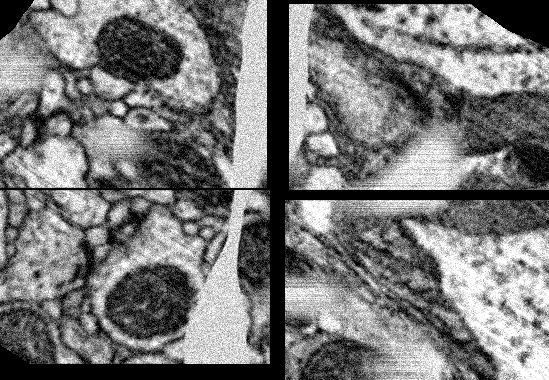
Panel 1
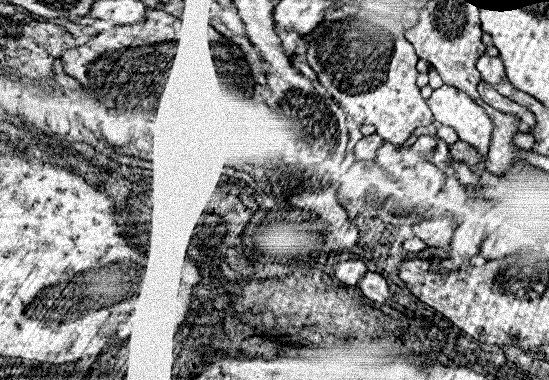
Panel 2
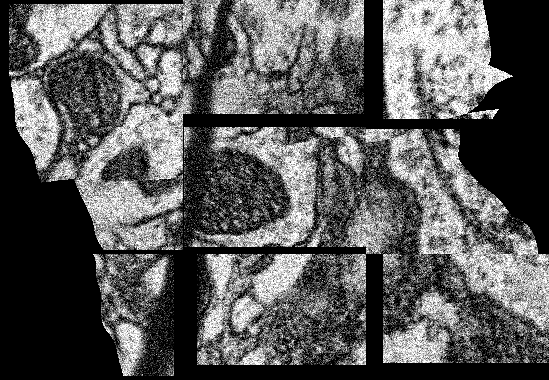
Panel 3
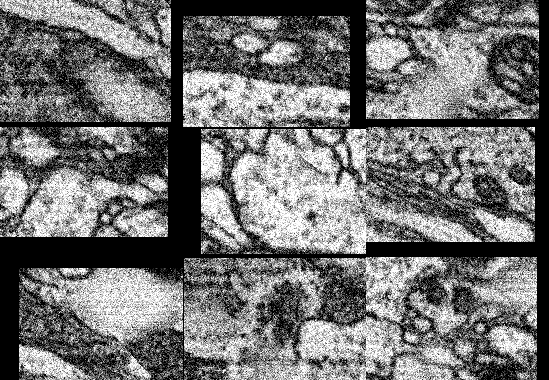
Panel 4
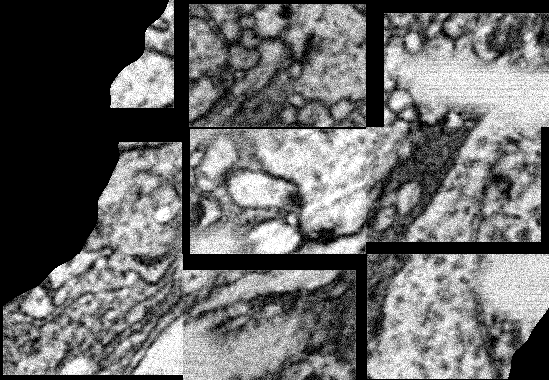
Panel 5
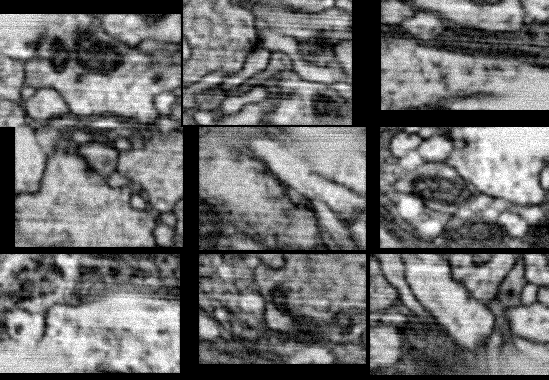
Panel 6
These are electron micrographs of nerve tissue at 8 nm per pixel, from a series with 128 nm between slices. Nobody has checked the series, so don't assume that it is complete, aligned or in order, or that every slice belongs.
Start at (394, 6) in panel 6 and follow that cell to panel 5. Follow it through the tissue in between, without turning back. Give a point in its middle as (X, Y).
(384, 219)

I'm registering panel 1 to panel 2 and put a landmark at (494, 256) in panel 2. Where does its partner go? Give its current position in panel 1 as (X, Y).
(132, 80)

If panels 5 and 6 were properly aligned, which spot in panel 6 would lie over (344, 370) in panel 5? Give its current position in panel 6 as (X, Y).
(74, 292)

